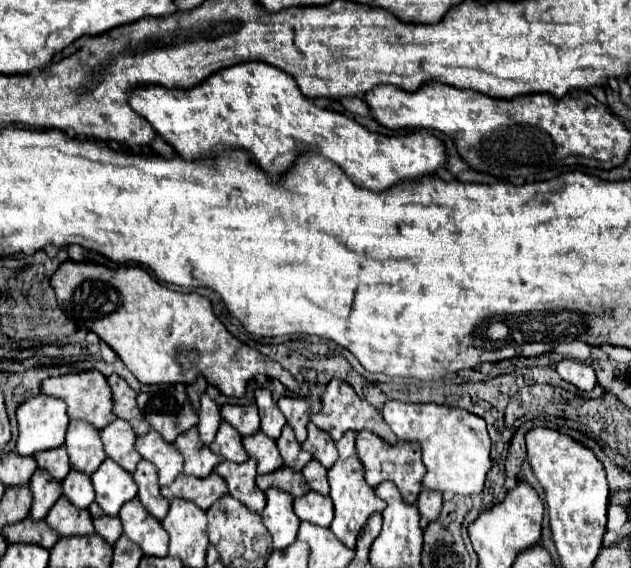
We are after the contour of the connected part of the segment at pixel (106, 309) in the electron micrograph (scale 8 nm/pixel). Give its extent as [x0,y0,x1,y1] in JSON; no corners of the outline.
[52,260,298,398]

